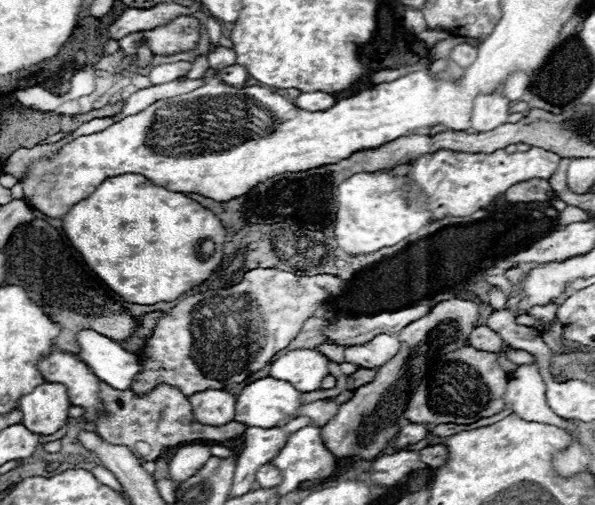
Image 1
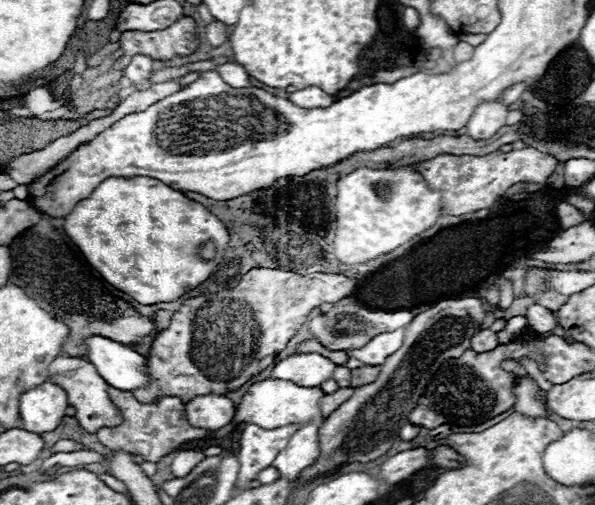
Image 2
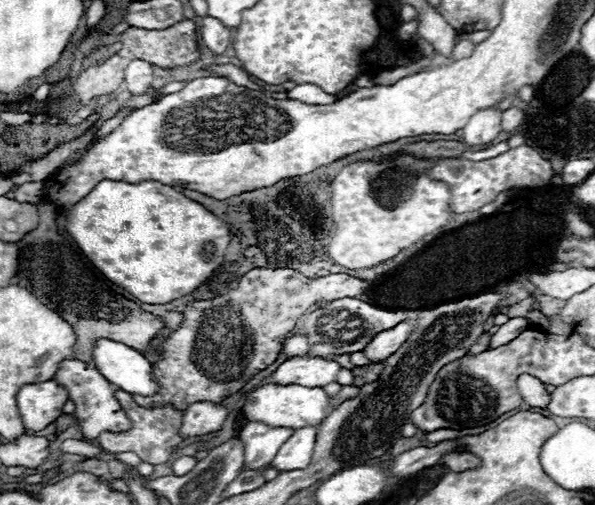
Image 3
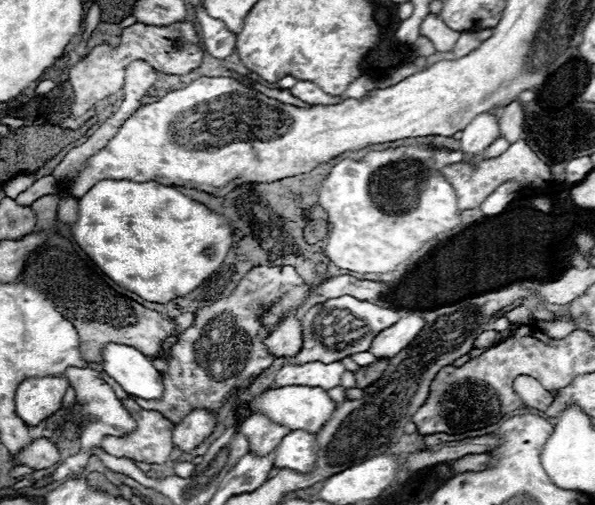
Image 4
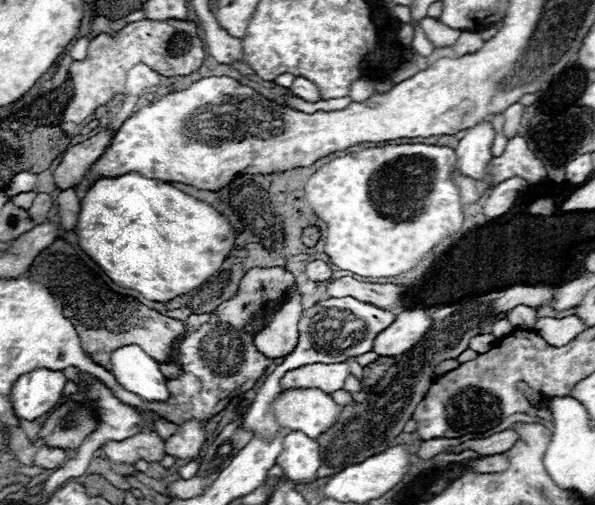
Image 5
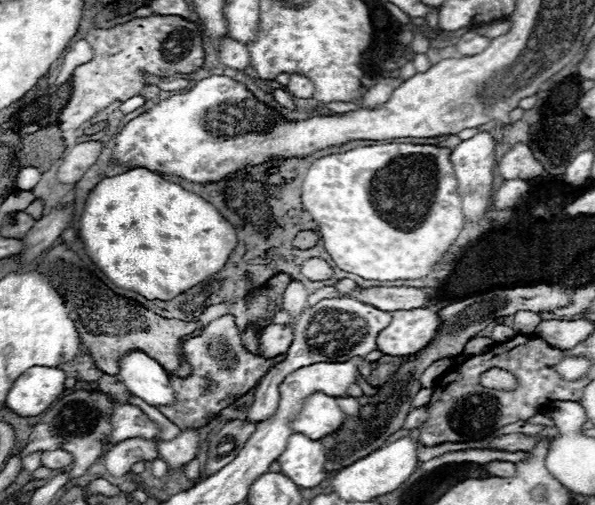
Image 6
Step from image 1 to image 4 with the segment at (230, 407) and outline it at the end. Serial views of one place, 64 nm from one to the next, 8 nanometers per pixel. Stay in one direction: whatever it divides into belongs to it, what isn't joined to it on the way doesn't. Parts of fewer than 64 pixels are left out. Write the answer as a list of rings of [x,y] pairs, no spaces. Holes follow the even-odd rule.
[[[204,408],[186,414],[182,422],[172,430],[174,446],[180,446],[184,452],[194,450],[216,428],[216,416],[216,412],[208,412]]]

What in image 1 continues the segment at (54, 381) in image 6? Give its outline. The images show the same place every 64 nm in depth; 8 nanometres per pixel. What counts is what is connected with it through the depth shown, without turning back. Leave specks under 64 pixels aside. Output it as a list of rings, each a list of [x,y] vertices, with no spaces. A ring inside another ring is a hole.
[[[44,382],[30,394],[24,394],[18,402],[22,410],[22,424],[34,434],[54,434],[68,420],[68,408],[72,406],[62,384]]]

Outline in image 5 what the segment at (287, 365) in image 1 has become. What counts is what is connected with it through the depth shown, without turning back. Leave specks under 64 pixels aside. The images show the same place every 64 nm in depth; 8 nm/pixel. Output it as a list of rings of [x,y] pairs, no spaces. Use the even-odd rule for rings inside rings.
[[[346,362],[336,364],[306,364],[296,370],[288,370],[280,378],[280,388],[320,388],[320,390],[340,390],[344,386],[346,376],[350,374],[350,366]]]

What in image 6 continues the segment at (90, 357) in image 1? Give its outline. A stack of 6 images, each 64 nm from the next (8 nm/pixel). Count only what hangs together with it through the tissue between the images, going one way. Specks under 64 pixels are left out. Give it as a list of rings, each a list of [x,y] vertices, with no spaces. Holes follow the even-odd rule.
[[[130,350],[120,358],[120,382],[126,390],[150,406],[172,404],[174,390],[164,368],[142,350]]]

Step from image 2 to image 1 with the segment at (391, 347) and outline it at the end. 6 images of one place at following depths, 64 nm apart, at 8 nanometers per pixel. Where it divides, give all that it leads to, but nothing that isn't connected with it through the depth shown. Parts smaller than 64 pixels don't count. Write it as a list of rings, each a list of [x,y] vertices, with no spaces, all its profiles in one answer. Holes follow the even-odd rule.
[[[378,334],[370,342],[360,346],[344,348],[344,362],[356,364],[358,368],[380,368],[386,364],[400,348],[396,334]]]

